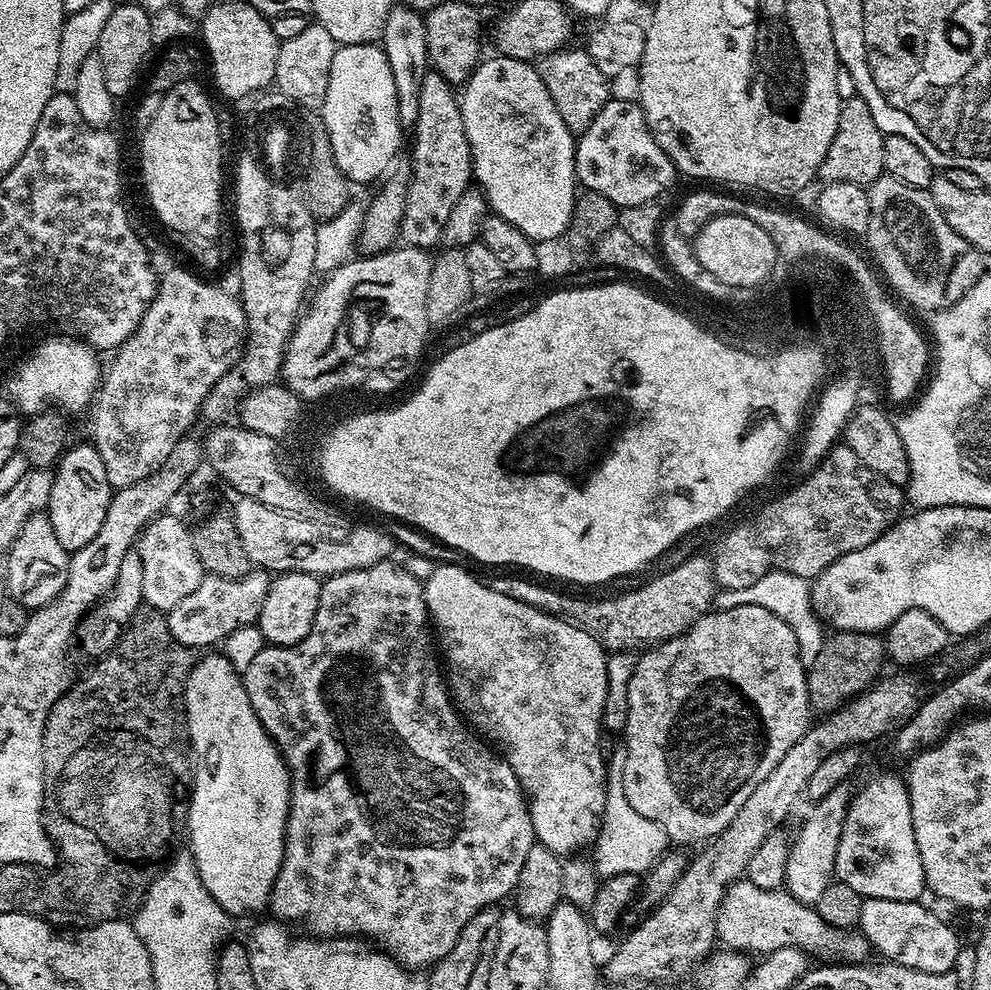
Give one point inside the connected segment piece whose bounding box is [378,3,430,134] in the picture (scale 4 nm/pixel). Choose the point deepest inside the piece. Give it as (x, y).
(403, 39)

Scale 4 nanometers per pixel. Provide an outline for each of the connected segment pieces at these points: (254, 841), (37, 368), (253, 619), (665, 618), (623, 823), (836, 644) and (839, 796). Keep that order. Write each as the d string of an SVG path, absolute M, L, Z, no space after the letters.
M204 654L201 660L197 659L192 665L190 674L186 678L186 690L184 691L184 713L188 716L188 738L190 741L190 752L194 757L194 780L196 776L196 785L192 788L192 801L188 804L188 840L192 843L192 849L190 849L190 855L194 863L196 863L196 869L198 874L202 878L202 882L206 886L206 890L212 895L218 904L222 906L229 917L236 918L236 916L244 916L247 912L256 912L261 907L262 909L267 905L269 896L272 895L272 887L274 882L278 878L278 870L282 866L282 858L284 857L284 835L286 834L286 822L288 821L288 803L290 802L290 794L292 793L292 779L288 773L288 768L284 765L284 758L280 755L278 749L276 749L276 743L266 734L266 730L262 726L262 722L258 722L258 714L254 714L254 706L250 706L250 698L246 698L246 690L244 689L244 681L241 673L236 670L227 657L224 654L218 654L218 656L208 656L212 654Z
M60 334L56 335L53 340L42 341L33 350L32 357L13 374L12 381L8 384L7 395L21 413L43 412L44 409L51 406L53 409L65 414L71 414L71 412L82 411L84 407L87 409L93 403L102 379L102 364L100 368L100 360L98 358L100 356L97 350L79 339L65 338Z
M249 570L245 576L240 576L236 580L205 574L202 582L198 582L198 590L194 590L194 594L186 594L186 598L182 598L182 602L178 602L178 606L174 606L166 613L170 634L174 634L174 638L178 638L178 642L182 642L190 650L196 650L196 648L204 648L200 650L211 649L208 647L215 640L217 642L223 641L232 631L236 631L240 627L255 625L259 621L262 602L266 602L269 583L269 573L263 570Z
M707 555L692 556L674 565L669 572L646 581L641 588L632 588L609 600L579 600L576 596L567 596L552 588L546 589L540 596L539 586L520 576L500 576L497 580L493 579L491 585L494 590L498 590L498 594L518 598L518 602L526 602L535 608L543 605L545 609L554 610L555 615L585 628L598 643L612 652L636 650L639 644L652 646L684 632L699 616L713 607L718 591L716 577L712 574L712 561Z
M616 748L613 754L611 752L606 767L608 769L606 806L603 808L599 834L596 836L592 850L594 851L592 861L597 875L604 880L624 873L641 875L647 872L667 851L670 841L664 828L643 817L627 801L624 786L625 754L623 749Z
M833 631L815 655L814 662L806 668L811 711L831 714L860 693L867 692L881 675L883 664L886 664L884 642L877 633Z
M839 784L826 794L826 798L815 801L811 805L812 813L804 820L796 840L791 841L786 862L786 890L794 898L804 904L815 906L818 898L822 898L822 890L833 883L836 875L835 854L838 852L839 838L842 836L844 819L847 816L848 805L852 801L853 793L848 784Z

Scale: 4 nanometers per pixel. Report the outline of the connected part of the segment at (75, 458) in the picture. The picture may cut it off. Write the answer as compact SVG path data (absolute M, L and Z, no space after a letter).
M73 443L55 465L46 509L58 542L62 542L69 554L82 550L82 546L86 546L86 542L90 542L90 538L98 534L102 521L106 519L106 506L110 506L114 491L110 478L106 478L102 454L98 454L95 443L87 443Z

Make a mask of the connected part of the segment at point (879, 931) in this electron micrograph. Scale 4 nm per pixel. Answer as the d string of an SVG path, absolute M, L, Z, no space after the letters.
M865 899L858 928L867 938L869 945L884 955L885 961L930 974L951 972L957 967L956 959L960 956L959 934L920 900Z

